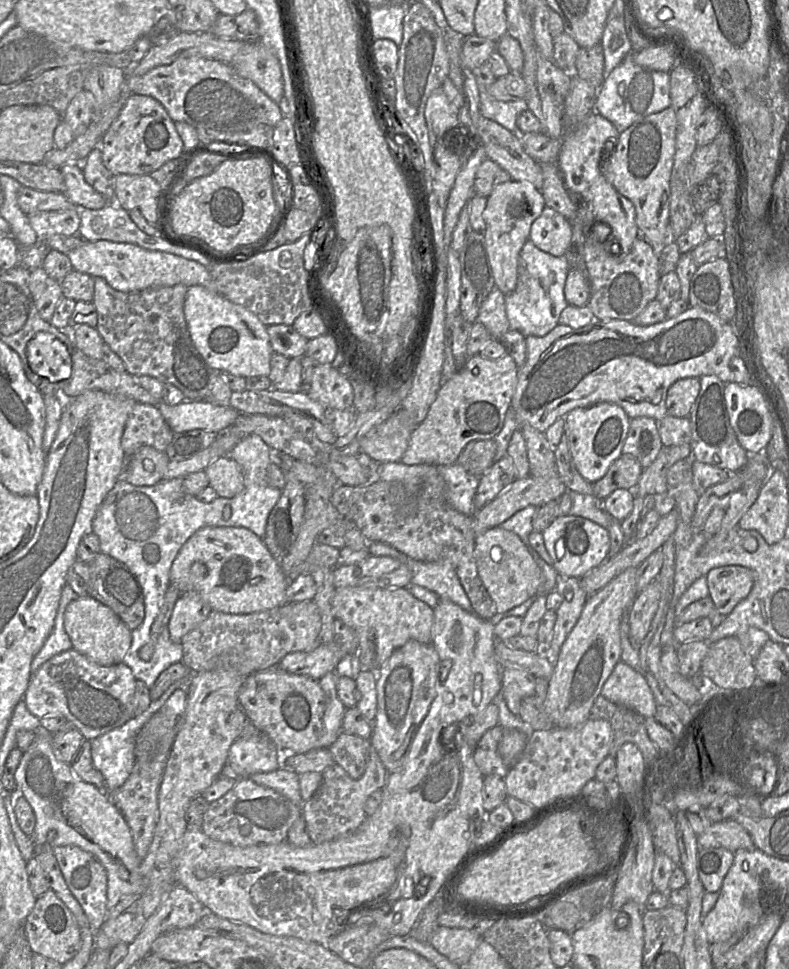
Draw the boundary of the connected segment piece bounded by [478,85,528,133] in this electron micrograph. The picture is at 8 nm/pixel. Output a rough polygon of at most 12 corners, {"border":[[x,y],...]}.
{"border":[[478,85],[481,115],[518,133],[526,99],[499,101]]}

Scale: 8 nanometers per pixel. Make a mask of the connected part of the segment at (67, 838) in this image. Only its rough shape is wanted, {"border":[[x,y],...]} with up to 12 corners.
{"border":[[42,726],[15,772],[34,844],[77,846],[107,872],[107,907],[140,894],[142,859],[104,790]]}

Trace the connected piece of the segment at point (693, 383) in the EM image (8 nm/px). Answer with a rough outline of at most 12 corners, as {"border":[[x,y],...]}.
{"border":[[700,378],[677,380],[668,391],[668,415],[689,417]]}

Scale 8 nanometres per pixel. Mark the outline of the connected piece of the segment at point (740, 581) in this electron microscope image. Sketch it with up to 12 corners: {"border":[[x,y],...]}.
{"border":[[739,565],[706,574],[709,596],[722,616],[749,595],[754,572]]}

